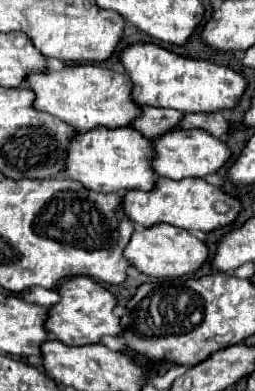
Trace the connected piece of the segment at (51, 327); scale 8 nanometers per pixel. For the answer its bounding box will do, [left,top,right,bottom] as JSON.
[46,276,120,346]

